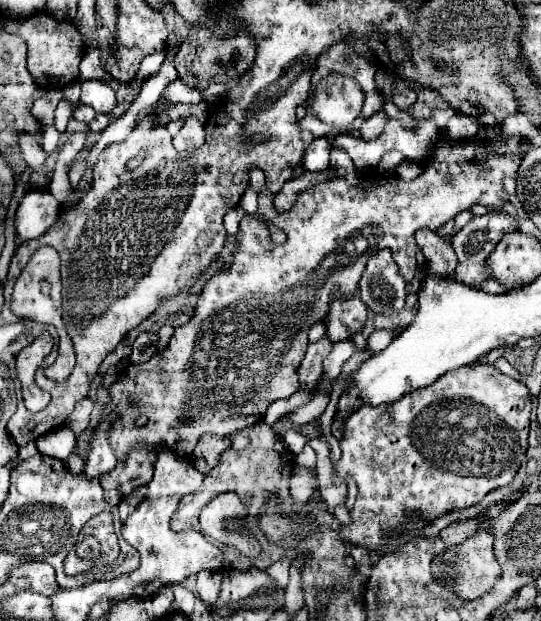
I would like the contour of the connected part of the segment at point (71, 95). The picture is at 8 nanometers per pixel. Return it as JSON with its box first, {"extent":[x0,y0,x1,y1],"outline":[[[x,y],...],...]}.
{"extent":[63,80,80,108],"outline":[[[74,80],[74,82],[71,82],[70,84],[67,84],[63,88],[64,90],[64,99],[69,101],[73,104],[74,108],[77,108],[78,105],[80,105],[80,81]]]}

